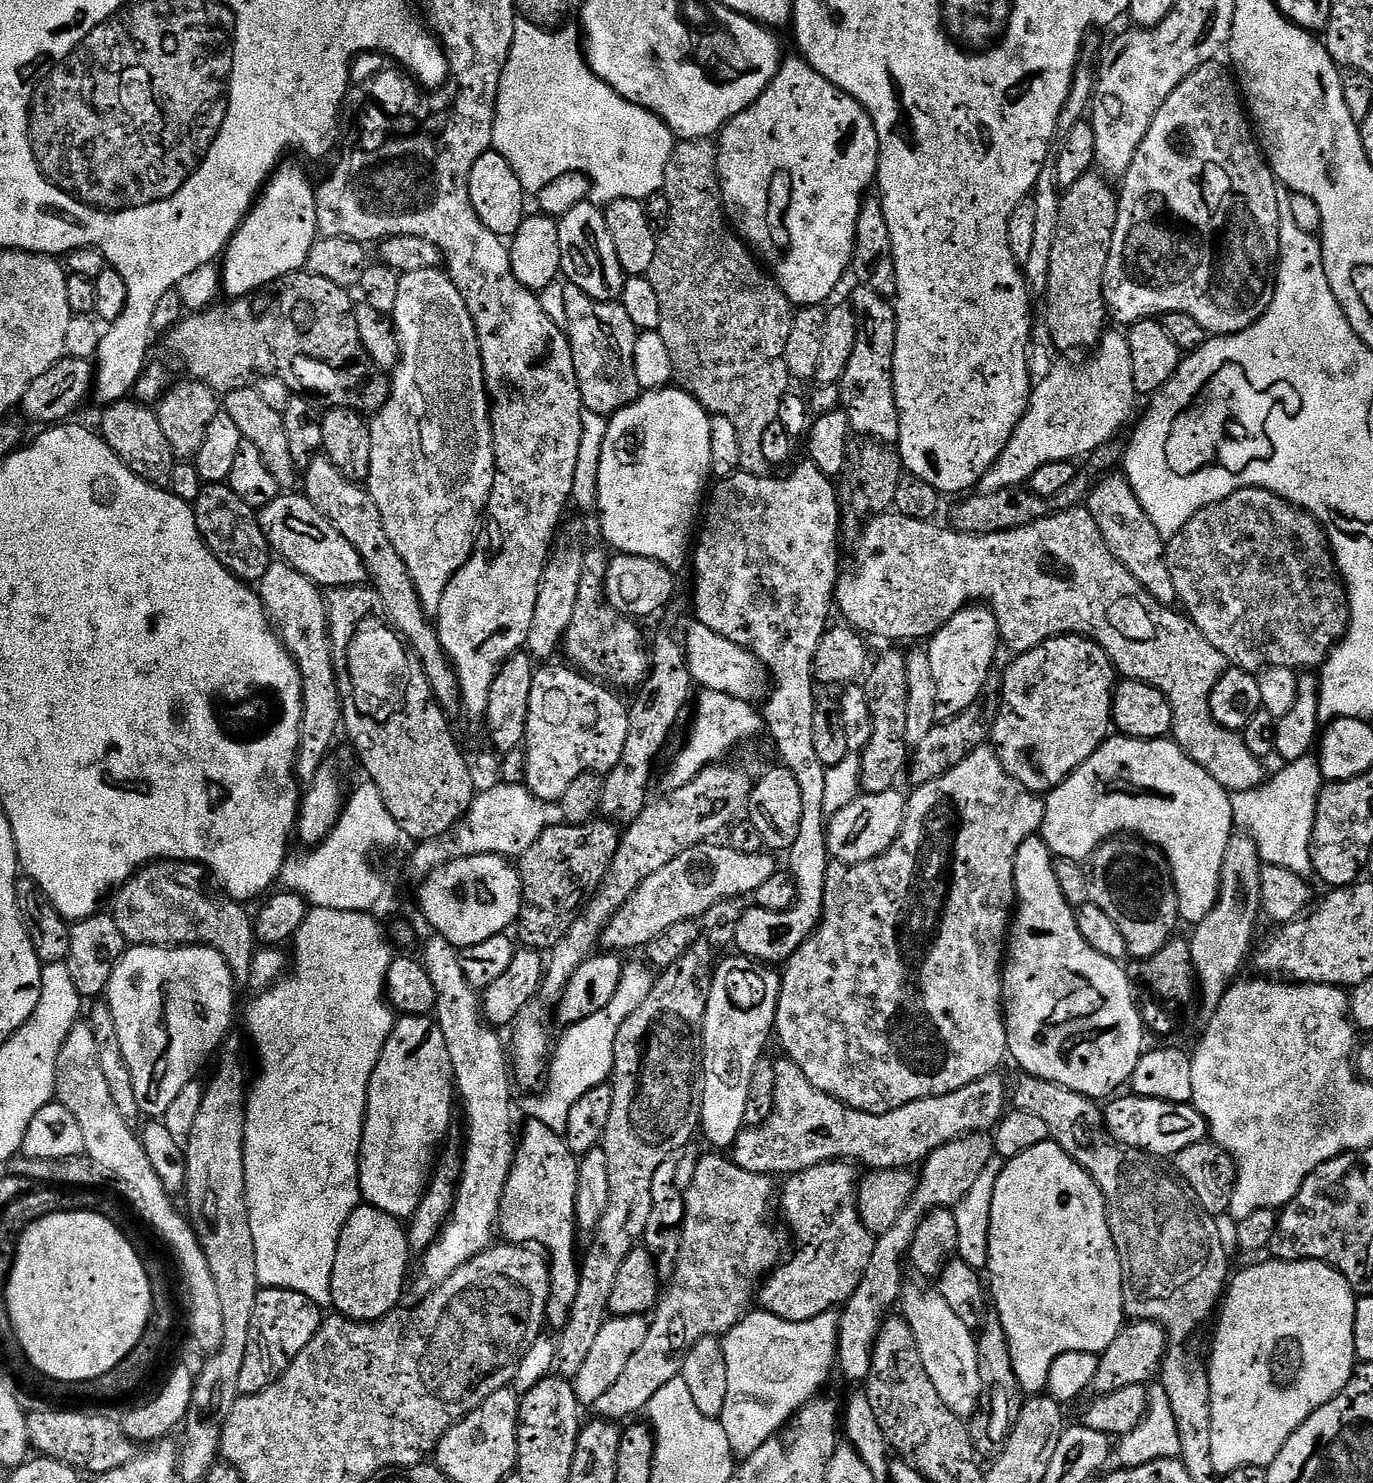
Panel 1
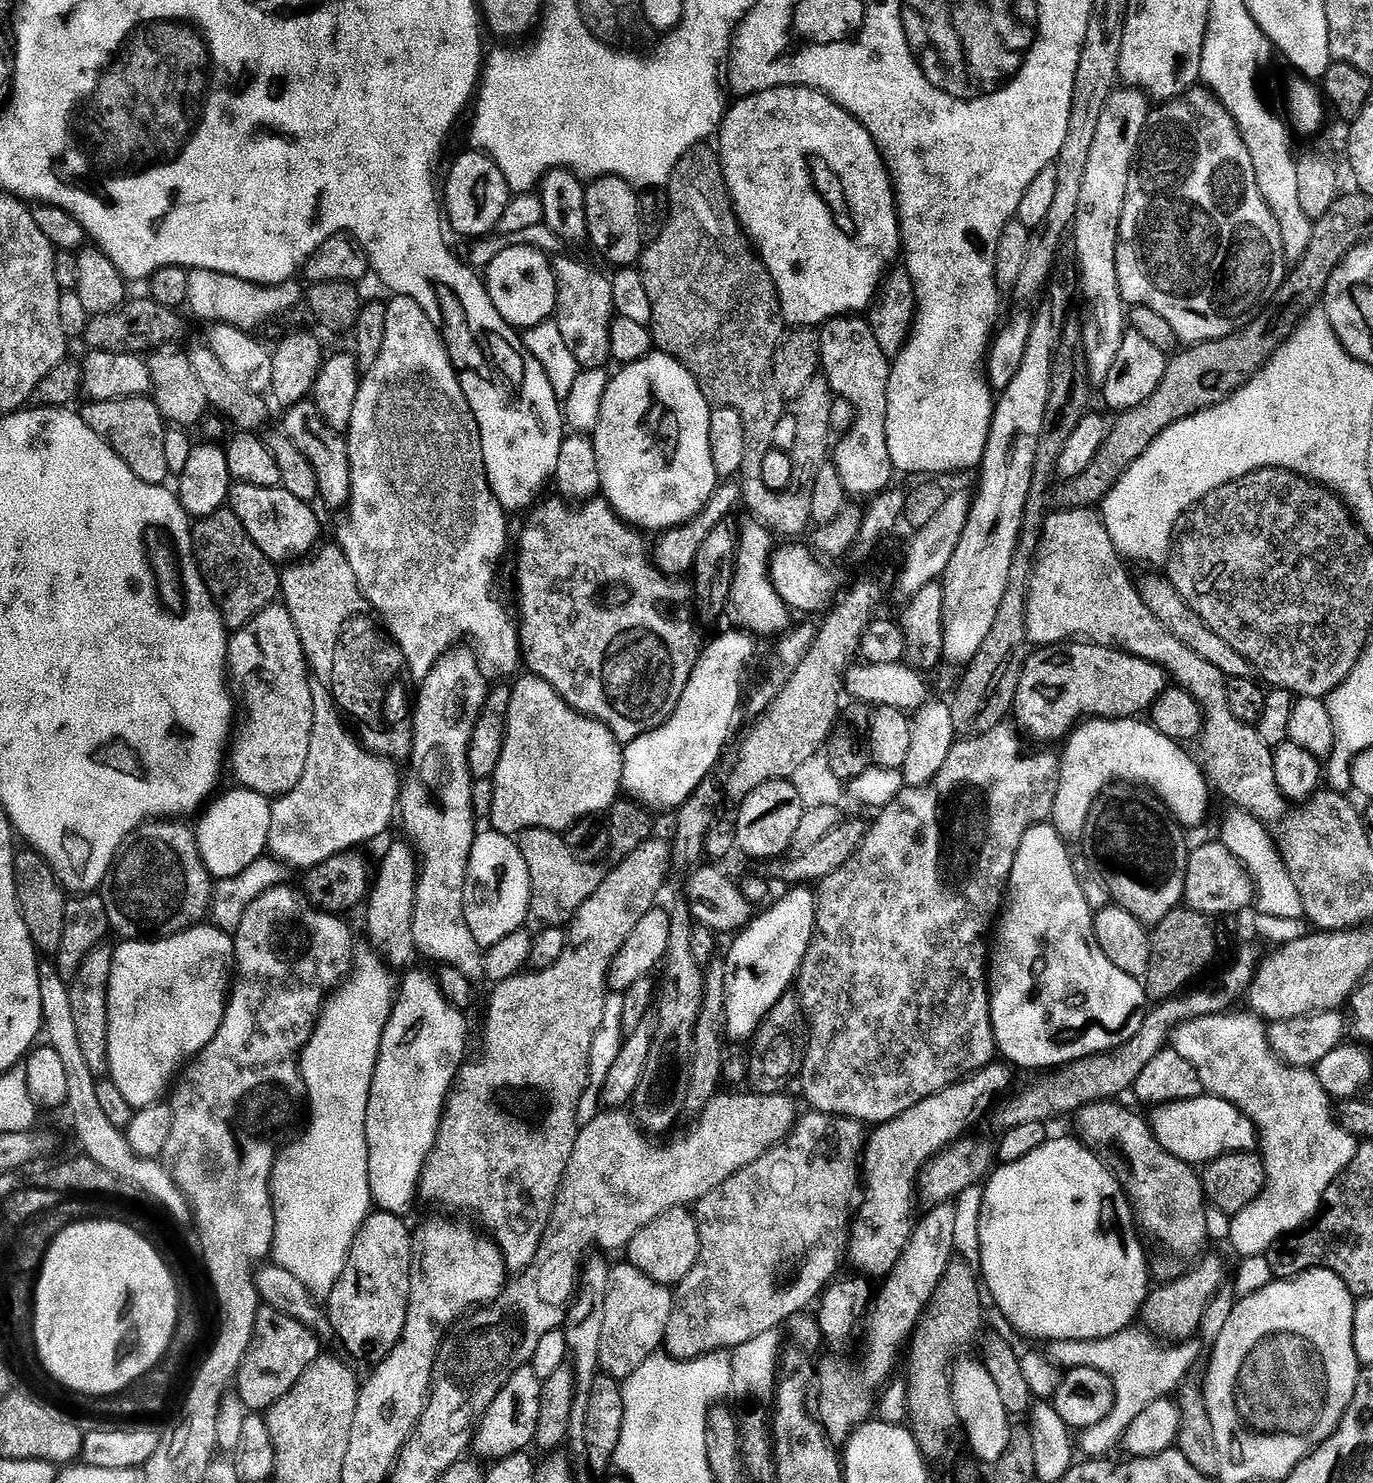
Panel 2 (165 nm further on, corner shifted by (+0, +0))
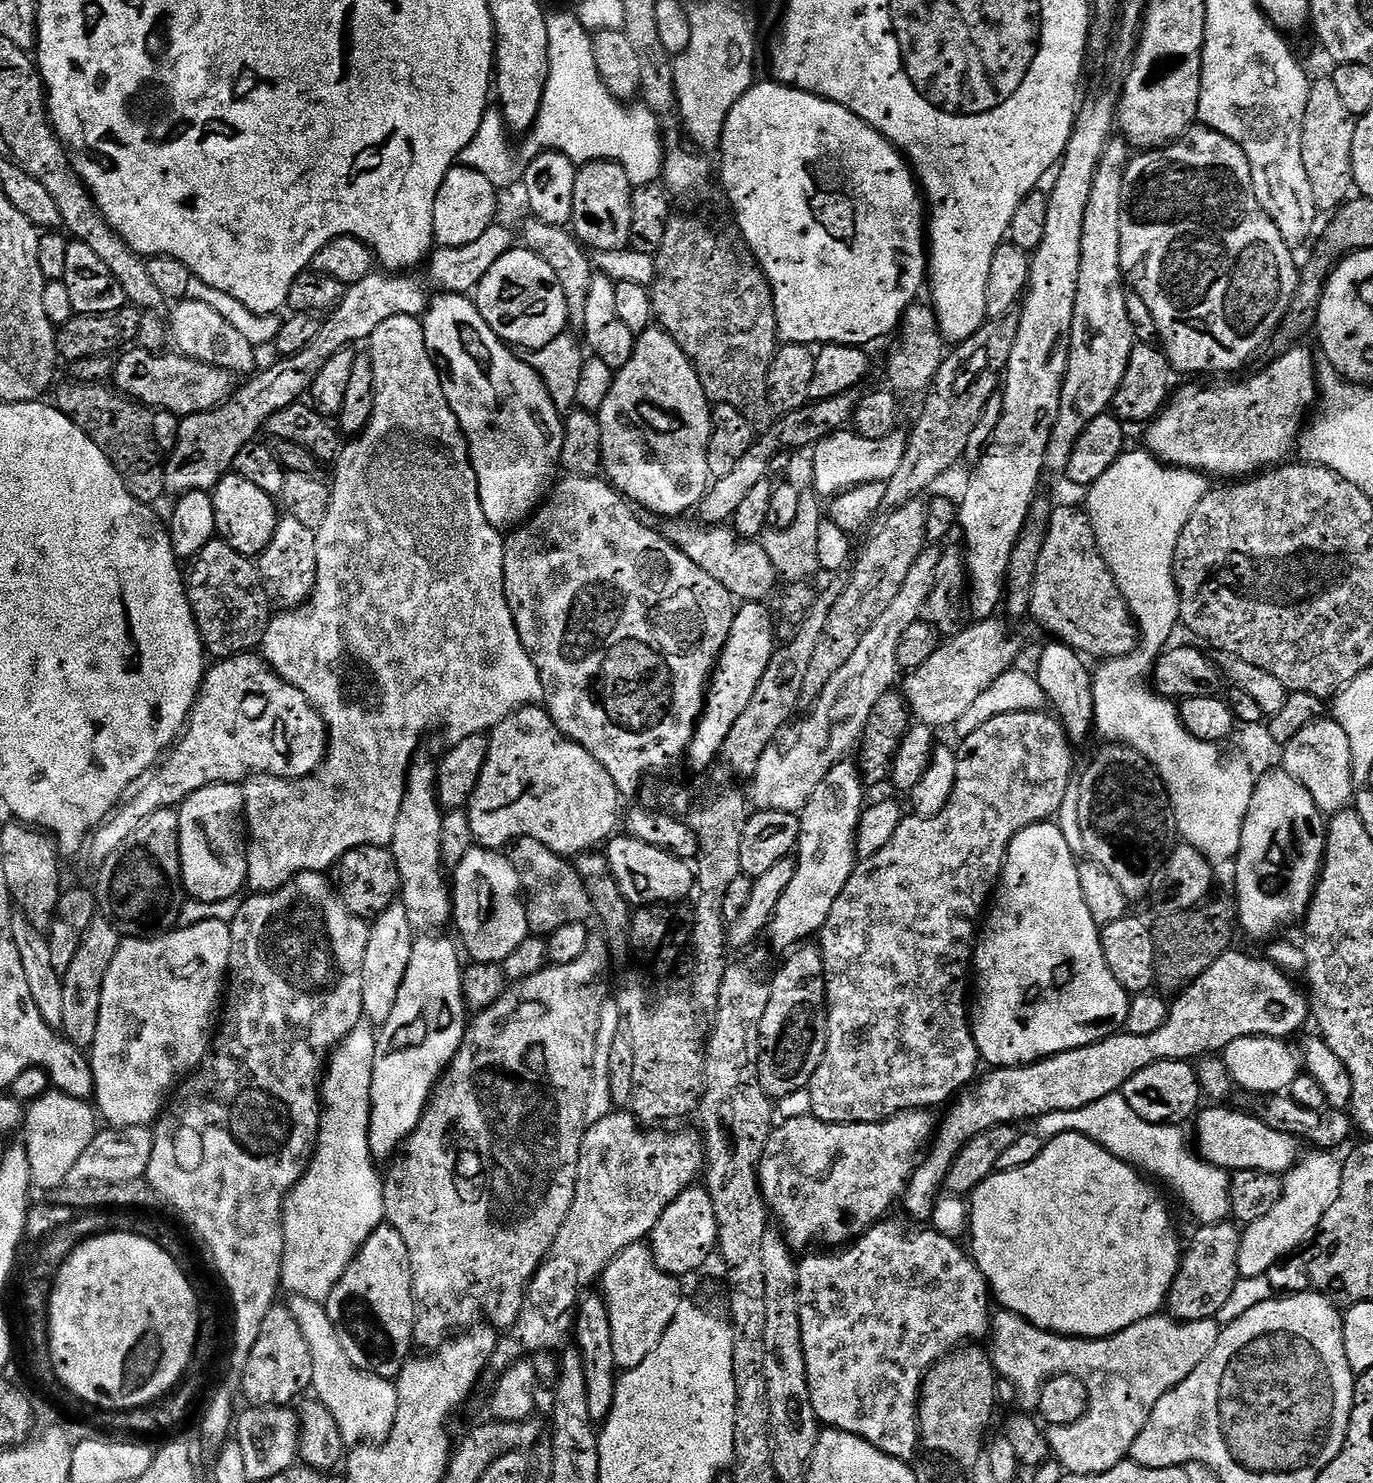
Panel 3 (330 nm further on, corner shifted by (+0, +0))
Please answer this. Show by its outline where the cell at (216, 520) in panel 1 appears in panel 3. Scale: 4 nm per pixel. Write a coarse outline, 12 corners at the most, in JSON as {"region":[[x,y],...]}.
{"region":[[214,538],[186,591],[204,652],[235,654],[270,619],[257,565]]}

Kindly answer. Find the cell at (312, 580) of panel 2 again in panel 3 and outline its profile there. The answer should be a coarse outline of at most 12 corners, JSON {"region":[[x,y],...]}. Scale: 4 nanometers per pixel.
{"region":[[285,515],[258,557],[271,605],[316,588],[313,529]]}

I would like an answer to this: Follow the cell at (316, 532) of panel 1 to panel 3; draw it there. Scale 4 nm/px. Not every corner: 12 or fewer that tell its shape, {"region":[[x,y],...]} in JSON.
{"region":[[235,474],[210,495],[219,539],[259,557],[277,501]]}

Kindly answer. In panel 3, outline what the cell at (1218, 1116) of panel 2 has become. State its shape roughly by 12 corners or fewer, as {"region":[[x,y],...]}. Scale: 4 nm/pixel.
{"region":[[1255,1115],[1195,1117],[1198,1152],[1229,1173],[1284,1174],[1298,1142]]}

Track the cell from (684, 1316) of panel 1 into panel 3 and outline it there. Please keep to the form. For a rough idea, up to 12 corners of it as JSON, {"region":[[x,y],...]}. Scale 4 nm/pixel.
{"region":[[924,1110],[773,1127],[759,1177],[793,1253],[905,1195]]}

